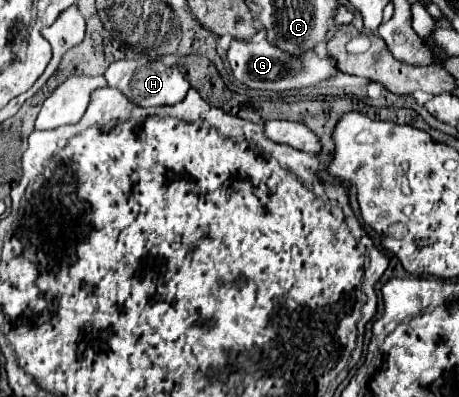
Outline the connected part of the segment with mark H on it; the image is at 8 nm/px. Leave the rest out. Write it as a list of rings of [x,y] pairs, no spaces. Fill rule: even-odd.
[[[122,59],[122,61],[114,61],[106,73],[104,73],[106,81],[110,87],[120,89],[130,101],[150,107],[150,105],[174,105],[180,103],[188,89],[190,83],[186,81],[186,77],[180,73],[178,67],[168,67],[162,61],[150,61],[150,59]]]

